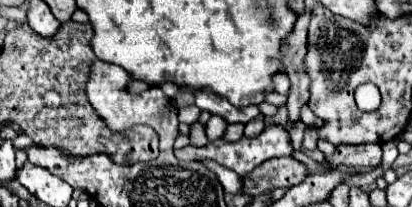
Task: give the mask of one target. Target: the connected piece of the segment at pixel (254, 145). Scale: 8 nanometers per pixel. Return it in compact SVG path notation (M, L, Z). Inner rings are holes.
M273 125L273 127L267 127L259 137L255 139L247 139L243 137L241 141L237 143L225 143L223 139L217 139L217 141L211 141L207 147L185 147L185 149L177 149L177 157L179 159L187 159L187 161L205 161L205 159L211 159L231 171L235 171L239 177L245 177L249 171L253 171L257 165L261 165L263 161L271 159L271 157L285 157L285 155L291 155L293 147L291 147L291 141L289 141L289 135L285 129Z

